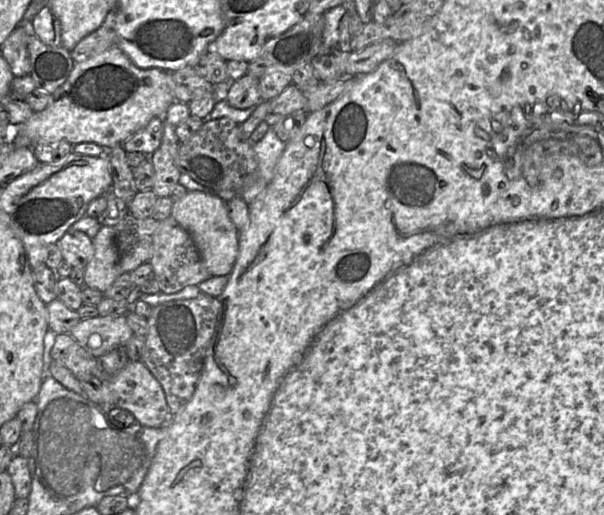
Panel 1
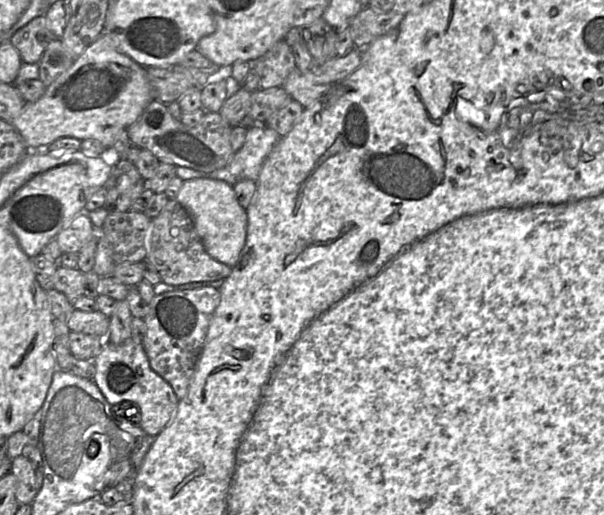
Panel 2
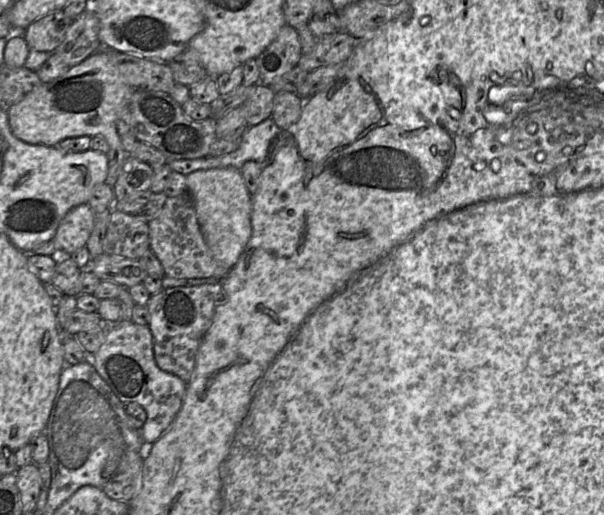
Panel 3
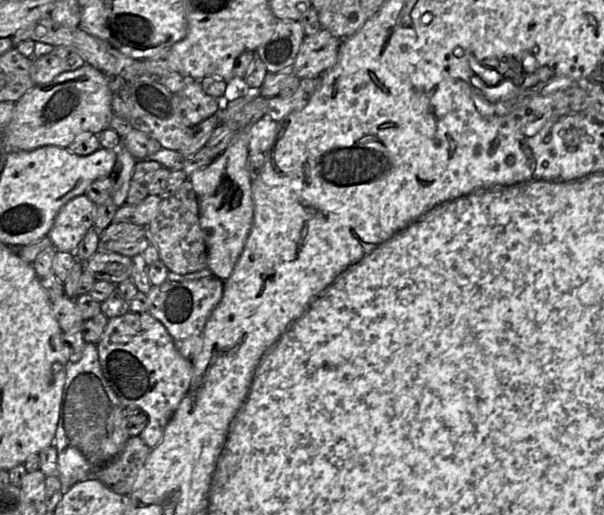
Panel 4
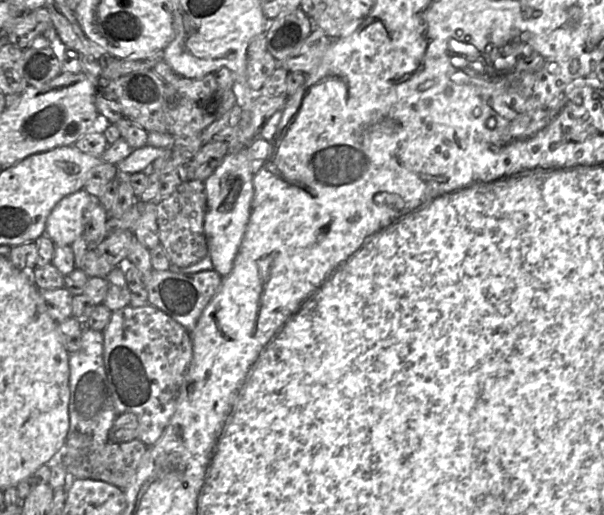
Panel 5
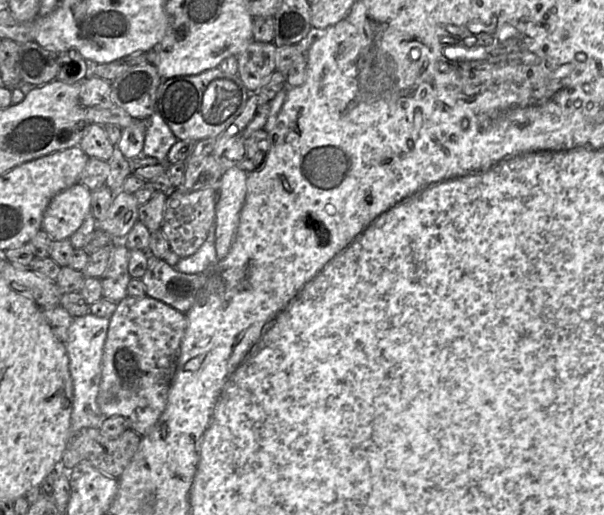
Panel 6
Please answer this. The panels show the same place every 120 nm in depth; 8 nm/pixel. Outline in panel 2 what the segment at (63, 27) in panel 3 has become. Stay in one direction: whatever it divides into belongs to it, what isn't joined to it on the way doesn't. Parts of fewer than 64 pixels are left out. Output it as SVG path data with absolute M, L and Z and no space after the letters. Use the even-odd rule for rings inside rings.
M44 15L34 18L19 29L9 42L18 51L23 63L38 63L47 44L54 40L53 34L47 28Z

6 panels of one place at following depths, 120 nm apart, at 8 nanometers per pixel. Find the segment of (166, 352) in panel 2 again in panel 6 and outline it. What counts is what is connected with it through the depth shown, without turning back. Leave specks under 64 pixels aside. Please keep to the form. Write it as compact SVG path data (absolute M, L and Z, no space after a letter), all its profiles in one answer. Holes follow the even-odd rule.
M149 257L148 268L141 278L146 295L186 314L206 284L206 273L185 274L165 260Z

